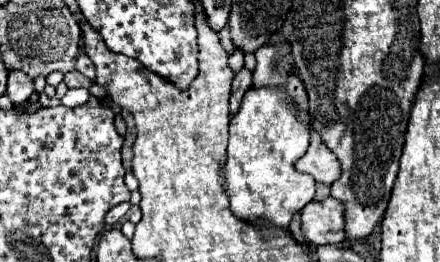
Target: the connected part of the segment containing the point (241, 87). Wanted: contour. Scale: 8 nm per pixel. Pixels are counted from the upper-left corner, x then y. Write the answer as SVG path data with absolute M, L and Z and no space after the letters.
M241 68L241 70L235 74L235 78L233 78L233 88L231 88L231 100L229 100L231 114L237 112L245 90L251 86L251 76L253 76L253 72L247 70L247 68Z

